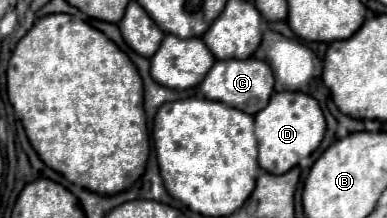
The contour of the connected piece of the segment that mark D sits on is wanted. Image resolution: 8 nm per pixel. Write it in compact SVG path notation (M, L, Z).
M273 92L267 106L255 114L255 136L259 142L259 166L263 170L271 170L271 174L283 174L283 170L291 170L293 166L297 166L301 156L309 156L319 148L325 136L325 116L319 102L305 92Z

